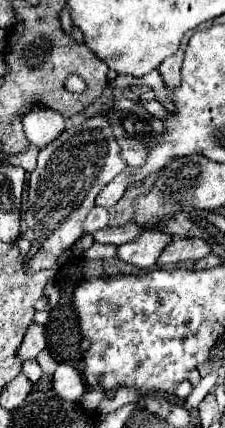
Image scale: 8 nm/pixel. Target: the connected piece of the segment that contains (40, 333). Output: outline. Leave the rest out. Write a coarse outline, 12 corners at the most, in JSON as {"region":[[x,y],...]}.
{"region":[[32,323],[18,349],[22,361],[46,347],[44,325]]}

